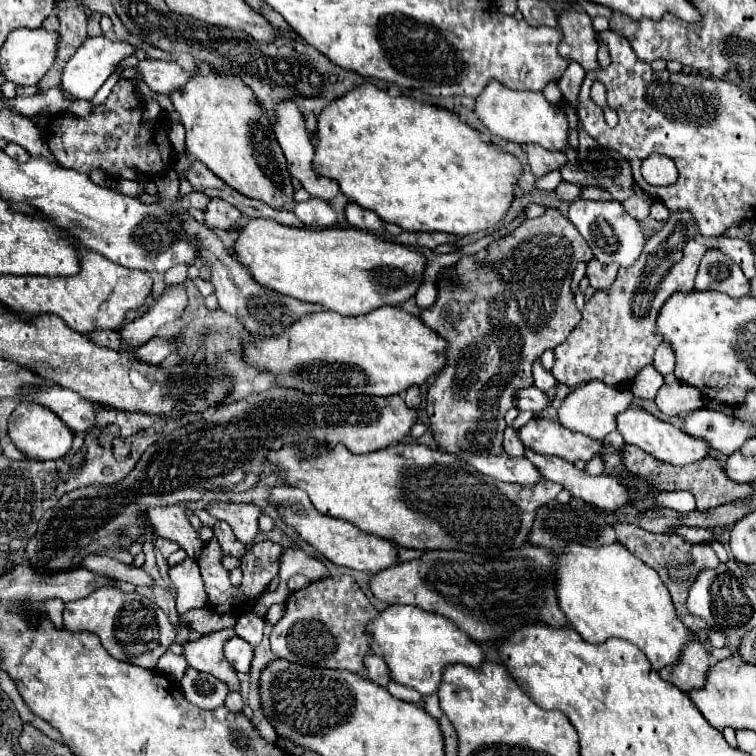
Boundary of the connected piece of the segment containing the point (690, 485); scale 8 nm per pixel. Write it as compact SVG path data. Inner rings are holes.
M625 445L623 448L623 456L625 456L625 462L627 466L631 466L631 470L635 470L637 474L641 476L647 476L651 474L653 482L665 490L665 492L677 492L677 490L689 490L695 500L697 500L697 510L701 512L707 512L715 506L721 506L721 504L731 504L731 502L737 502L737 500L747 500L753 496L753 486L751 484L735 484L727 478L725 470L721 468L721 462L717 458L703 458L695 464L689 464L689 466L671 466L671 464L665 464L665 462L659 462L655 460L651 454L643 452L639 448L635 448L633 445Z

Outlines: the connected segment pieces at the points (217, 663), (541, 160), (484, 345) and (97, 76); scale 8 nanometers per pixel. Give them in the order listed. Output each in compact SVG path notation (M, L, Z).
M225 628L219 632L211 632L207 636L201 636L199 640L191 640L187 644L183 644L185 652L183 656L187 658L187 664L199 672L209 672L215 678L219 678L221 682L227 682L229 690L239 692L239 678L235 668L227 662L227 658L223 656L223 644L235 636L233 628Z
M527 144L525 150L529 156L529 166L537 178L553 170L561 170L567 164L567 156L563 156L563 152L551 152L551 150L543 150L541 146L531 146L531 144Z
M547 208L543 216L539 218L533 218L533 220L525 220L513 234L505 236L505 238L499 238L495 240L491 246L489 246L489 256L487 256L487 262L485 264L477 264L473 256L463 256L457 266L455 266L455 272L459 274L457 284L449 286L447 280L441 280L437 284L437 302L433 308L427 308L427 310L421 310L421 320L433 328L439 336L443 334L443 338L447 340L447 366L443 368L443 372L437 376L437 380L429 386L429 392L427 392L427 414L429 414L429 422L431 422L431 434L433 438L437 440L439 444L439 450L443 448L443 452L449 452L449 454L461 454L463 450L471 450L473 454L501 454L503 452L503 430L505 430L505 412L509 408L515 408L515 390L519 388L527 388L533 384L533 374L531 374L531 368L533 368L533 362L545 352L545 350L551 350L555 346L559 346L567 336L569 332L579 324L581 320L581 312L577 310L575 306L575 298L573 298L573 292L571 292L571 278L573 278L573 270L575 266L581 262L581 260L591 260L593 254L591 254L591 248L589 244L583 240L583 236L579 234L579 230L575 230L575 226L571 226L571 222L557 210L557 208Z
M95 36L95 38L87 38L81 48L71 56L71 60L67 62L65 70L63 70L63 80L61 86L71 92L75 98L79 100L91 100L95 96L95 92L105 84L105 80L117 72L117 66L135 54L135 46L125 42L125 40L111 40L107 36Z

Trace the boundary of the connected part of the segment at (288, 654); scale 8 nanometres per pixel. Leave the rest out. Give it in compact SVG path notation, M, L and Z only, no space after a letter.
M329 576L319 582L311 582L307 588L297 590L289 596L285 616L271 630L271 652L277 658L289 660L301 666L317 666L317 668L339 668L349 672L365 672L363 658L369 654L369 638L367 638L367 622L375 620L379 610L367 600L357 582L351 576Z

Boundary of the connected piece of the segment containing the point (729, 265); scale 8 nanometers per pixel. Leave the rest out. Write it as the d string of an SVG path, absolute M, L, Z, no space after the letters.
M709 250L699 264L695 290L715 290L733 298L743 298L749 294L751 282L731 258L719 250Z

